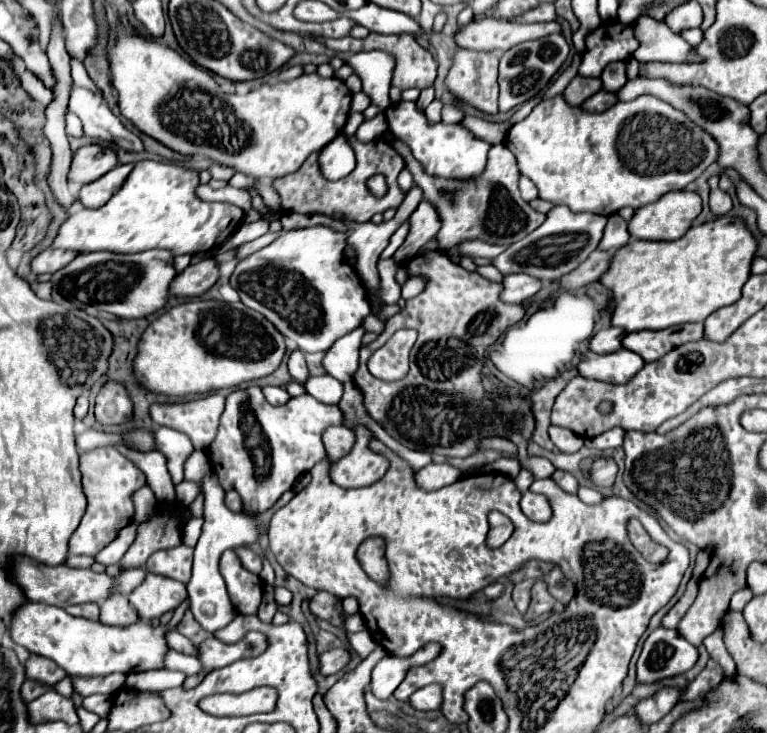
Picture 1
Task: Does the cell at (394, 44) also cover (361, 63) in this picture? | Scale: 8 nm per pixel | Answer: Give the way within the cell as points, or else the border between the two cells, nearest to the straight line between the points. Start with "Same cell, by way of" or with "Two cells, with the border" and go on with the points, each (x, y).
Two cells, with the border (347, 53), (357, 54), (374, 50), (389, 53), (394, 59), (391, 79), (392, 86)

